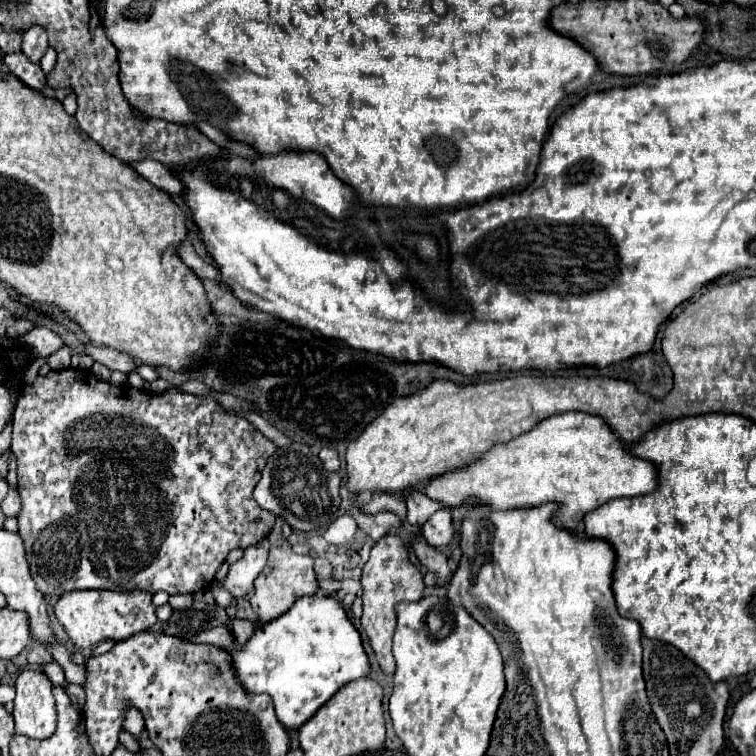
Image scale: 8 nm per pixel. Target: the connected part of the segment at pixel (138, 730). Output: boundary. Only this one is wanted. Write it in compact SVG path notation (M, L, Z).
M126 706L122 710L124 718L122 718L122 730L128 730L130 734L134 734L136 738L140 738L142 734L142 728L144 728L144 720L142 720L142 714L138 708L134 706Z

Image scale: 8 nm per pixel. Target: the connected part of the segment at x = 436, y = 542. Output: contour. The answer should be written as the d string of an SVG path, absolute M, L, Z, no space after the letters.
M438 510L428 518L428 522L422 526L422 534L430 546L446 546L452 540L454 528L452 528L452 518L450 510Z

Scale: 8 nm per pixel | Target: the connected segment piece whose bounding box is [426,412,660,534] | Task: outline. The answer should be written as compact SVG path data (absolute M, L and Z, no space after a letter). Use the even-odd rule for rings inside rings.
M564 412L542 420L538 428L532 428L510 444L498 444L482 462L476 460L466 468L430 480L426 484L426 494L432 500L444 502L448 508L460 506L466 498L478 498L494 510L560 502L556 524L574 534L582 534L584 516L588 512L612 498L650 494L658 484L656 464L634 456L602 416Z

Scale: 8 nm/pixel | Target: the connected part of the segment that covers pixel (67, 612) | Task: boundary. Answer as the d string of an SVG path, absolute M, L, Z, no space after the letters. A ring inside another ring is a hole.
M74 590L64 594L56 606L56 618L66 630L70 642L76 648L92 648L102 640L126 640L138 632L150 630L156 618L156 606L152 604L152 594L134 590L134 592L102 592L102 590Z

